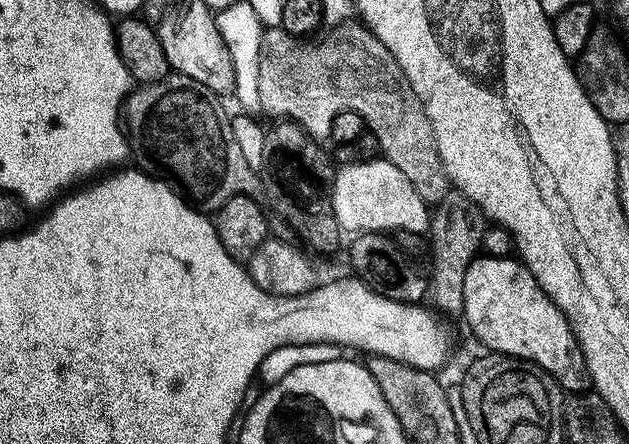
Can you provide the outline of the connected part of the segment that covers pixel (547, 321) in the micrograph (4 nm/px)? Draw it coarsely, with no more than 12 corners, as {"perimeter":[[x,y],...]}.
{"perimeter":[[479,255],[464,320],[494,354],[588,388],[566,316],[518,258]]}

